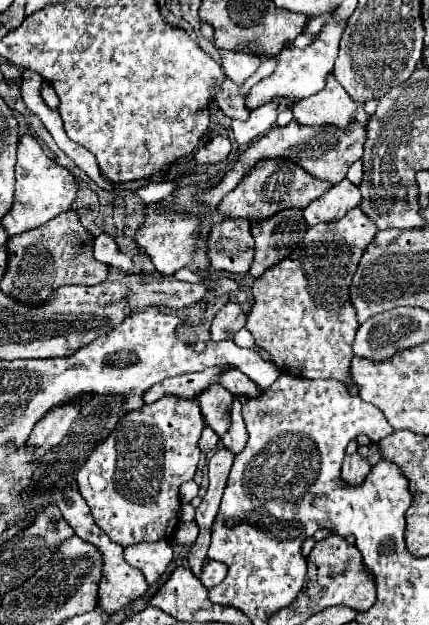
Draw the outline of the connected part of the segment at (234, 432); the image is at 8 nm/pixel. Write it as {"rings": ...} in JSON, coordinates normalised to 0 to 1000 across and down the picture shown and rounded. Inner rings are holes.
{"rings":[[[548,635],[538,651],[538,682],[529,688],[529,694],[520,694],[515,701],[520,717],[529,717],[543,726],[557,726],[562,717],[576,710],[576,688],[571,688],[571,675],[562,666],[562,643]]]}

